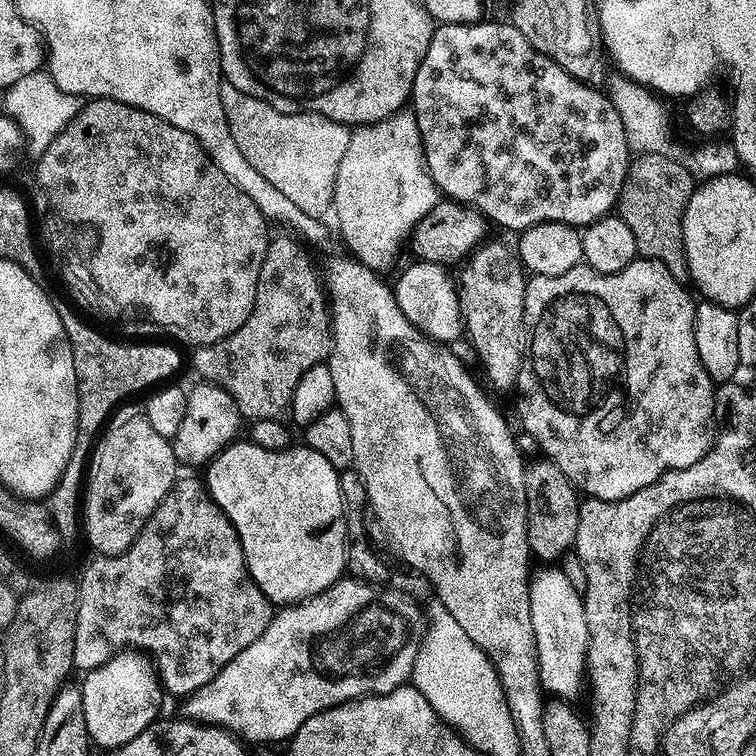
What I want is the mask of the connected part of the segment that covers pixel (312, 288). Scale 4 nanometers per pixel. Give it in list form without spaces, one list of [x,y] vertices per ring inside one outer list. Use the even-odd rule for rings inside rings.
[[[288,234],[280,235],[284,236],[268,241],[250,318],[246,318],[246,322],[242,322],[234,334],[204,348],[196,348],[192,356],[192,364],[200,375],[197,377],[201,381],[222,386],[222,390],[234,398],[241,417],[248,422],[281,419],[291,409],[294,386],[298,386],[302,374],[306,374],[310,366],[325,363],[332,353],[332,314],[321,273],[320,276],[316,273],[316,264],[312,261],[313,253],[299,239]]]

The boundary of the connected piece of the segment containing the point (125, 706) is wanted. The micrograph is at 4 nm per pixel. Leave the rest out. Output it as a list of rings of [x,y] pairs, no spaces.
[[[117,651],[102,666],[83,673],[82,679],[84,681],[78,684],[82,710],[86,714],[88,737],[95,747],[105,750],[121,748],[126,742],[138,738],[138,734],[156,723],[161,715],[162,685],[153,665],[139,651]]]

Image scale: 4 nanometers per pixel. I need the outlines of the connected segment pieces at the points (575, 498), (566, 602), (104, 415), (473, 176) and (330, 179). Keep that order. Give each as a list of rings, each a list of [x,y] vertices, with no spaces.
[[[551,462],[527,465],[524,473],[526,482],[526,506],[528,507],[528,550],[540,562],[556,562],[569,555],[576,543],[576,531],[580,521],[581,497],[578,490]]]
[[[544,566],[540,573],[531,577],[528,585],[530,594],[530,622],[534,622],[534,642],[538,654],[540,687],[549,697],[564,702],[585,691],[588,666],[588,627],[584,613],[584,600],[566,578],[563,569]]]
[[[88,324],[80,328],[80,344],[79,340],[73,343],[74,370],[78,382],[78,424],[84,424],[88,432],[99,433],[107,425],[112,413],[129,398],[135,397],[132,396],[135,392],[147,393],[161,382],[171,381],[168,379],[180,368],[181,349],[171,343],[168,343],[169,345],[158,344],[162,342],[126,343],[130,344],[111,340]]]
[[[512,22],[507,24],[445,24],[433,31],[430,46],[418,66],[418,74],[412,83],[410,111],[416,117],[416,125],[422,138],[424,157],[432,181],[447,199],[455,201],[466,208],[471,208],[485,220],[500,228],[509,228],[513,234],[519,234],[527,228],[550,222],[587,226],[603,219],[619,205],[620,191],[626,182],[626,174],[630,163],[630,149],[626,130],[622,126],[622,118],[611,99],[603,91],[595,92],[591,83],[576,79],[556,64],[546,54],[534,50],[530,42],[526,42],[526,34],[518,30]]]
[[[227,82],[220,85],[220,97],[222,98],[222,110],[226,110],[226,122],[230,122],[230,134],[234,142],[238,142],[238,150],[274,190],[286,194],[286,198],[292,199],[306,214],[321,218],[329,215],[333,207],[332,199],[336,189],[336,175],[338,168],[342,166],[342,158],[350,146],[352,132],[343,124],[336,124],[325,116],[319,116],[313,112],[299,112],[298,114],[286,114],[274,110],[264,100],[248,96],[238,90],[238,86]]]

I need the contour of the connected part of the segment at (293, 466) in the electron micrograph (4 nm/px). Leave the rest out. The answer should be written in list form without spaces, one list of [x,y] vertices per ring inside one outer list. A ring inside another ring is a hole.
[[[244,438],[222,449],[206,471],[206,489],[211,500],[224,512],[240,539],[247,575],[273,605],[287,606],[309,600],[345,575],[350,537],[344,517],[340,472],[318,450],[307,446],[293,446],[281,452],[262,450],[262,446]]]

